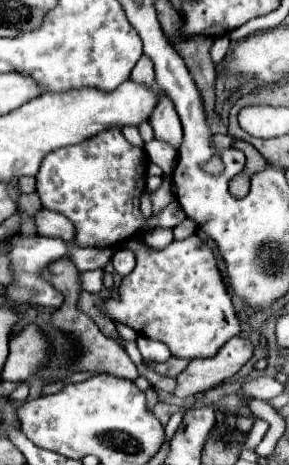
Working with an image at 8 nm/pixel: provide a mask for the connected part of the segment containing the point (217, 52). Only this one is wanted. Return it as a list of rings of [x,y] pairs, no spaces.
[[[226,34],[214,38],[214,44],[212,44],[212,48],[210,48],[210,54],[212,54],[214,64],[220,64],[220,62],[222,62],[222,58],[224,58],[226,52],[228,52],[228,48],[230,48],[230,38],[228,38]]]

